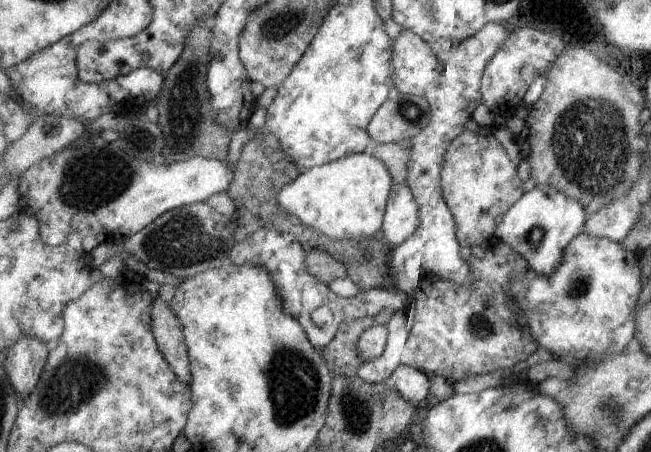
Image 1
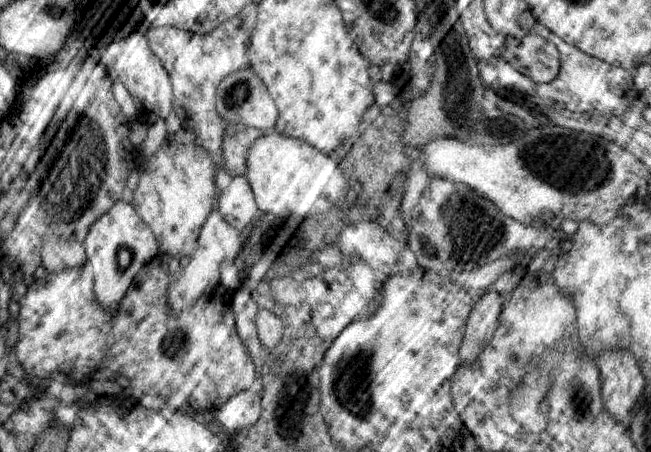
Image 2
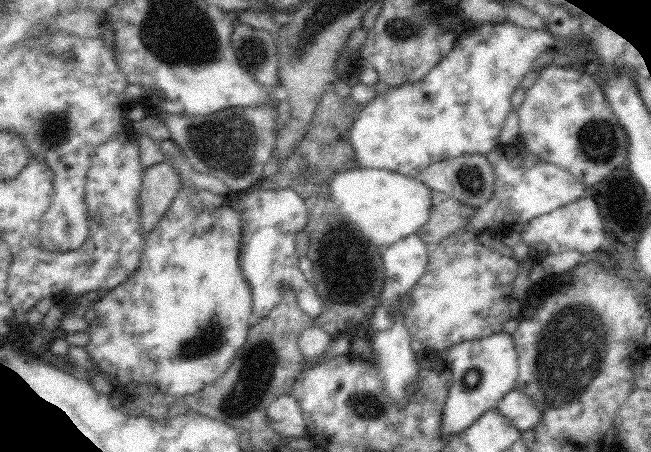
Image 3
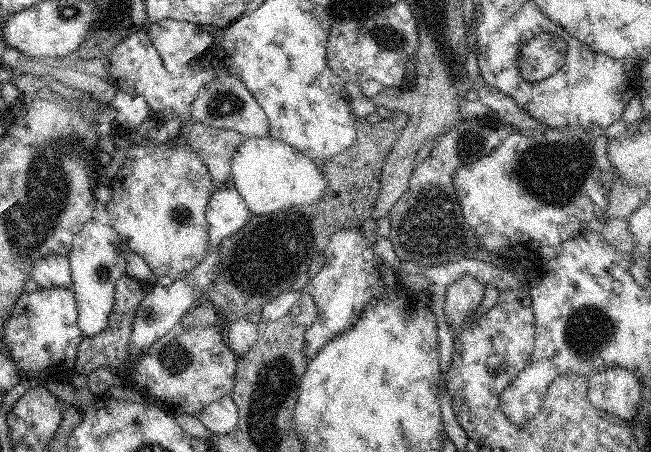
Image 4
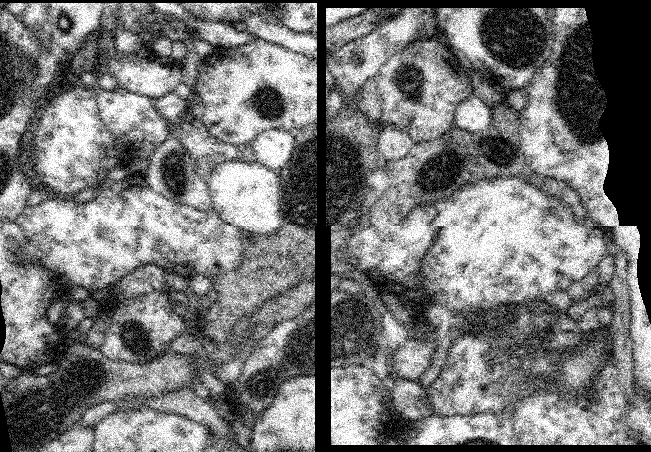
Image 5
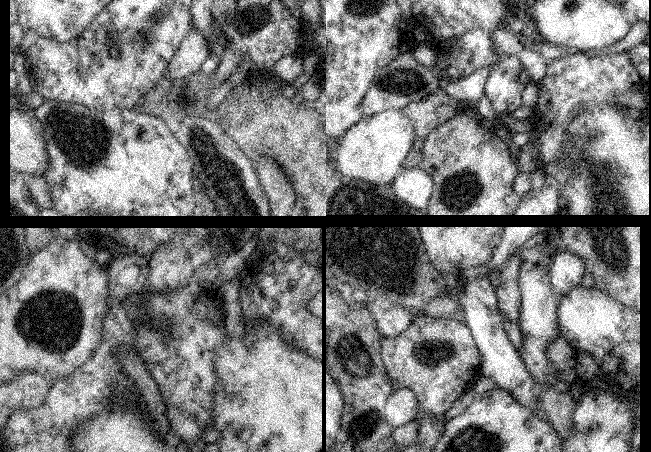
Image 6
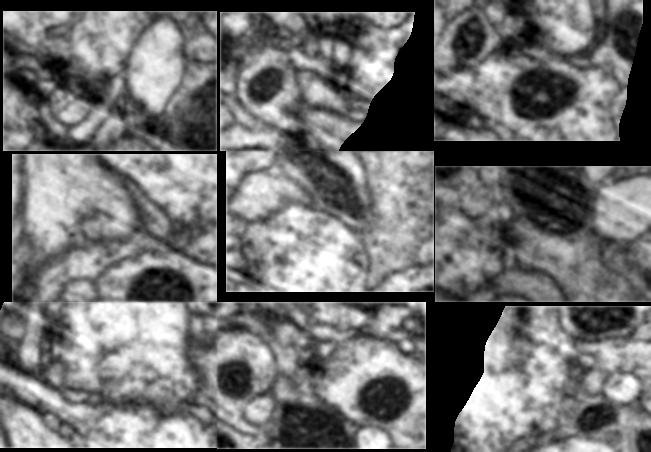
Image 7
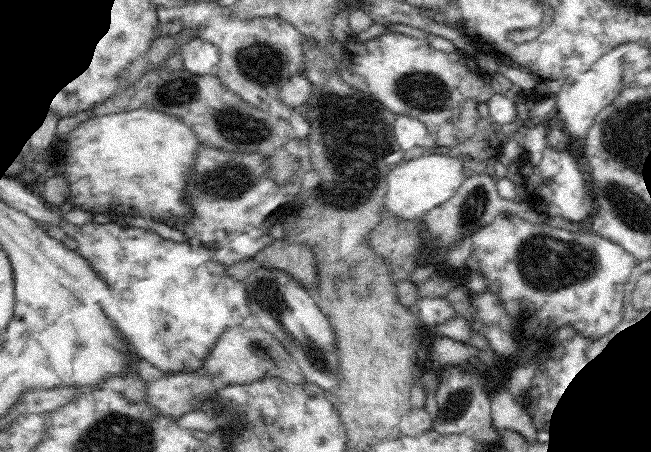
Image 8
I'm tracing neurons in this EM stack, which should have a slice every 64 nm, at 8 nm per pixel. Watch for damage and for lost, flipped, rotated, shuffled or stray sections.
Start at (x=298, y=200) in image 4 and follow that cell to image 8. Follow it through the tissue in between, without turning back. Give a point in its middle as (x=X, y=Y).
(x=417, y=185)

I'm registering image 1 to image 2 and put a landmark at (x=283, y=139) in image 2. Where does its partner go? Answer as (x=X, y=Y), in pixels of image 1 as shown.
(x=356, y=154)

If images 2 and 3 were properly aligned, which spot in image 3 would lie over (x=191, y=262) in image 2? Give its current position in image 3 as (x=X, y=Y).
(x=406, y=340)

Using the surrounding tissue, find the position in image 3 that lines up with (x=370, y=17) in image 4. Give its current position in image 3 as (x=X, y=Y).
(x=421, y=21)

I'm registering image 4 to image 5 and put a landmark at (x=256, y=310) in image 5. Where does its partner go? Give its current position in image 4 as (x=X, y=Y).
(x=389, y=156)

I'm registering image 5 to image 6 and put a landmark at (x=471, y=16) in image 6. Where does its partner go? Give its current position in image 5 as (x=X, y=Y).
(x=93, y=122)

